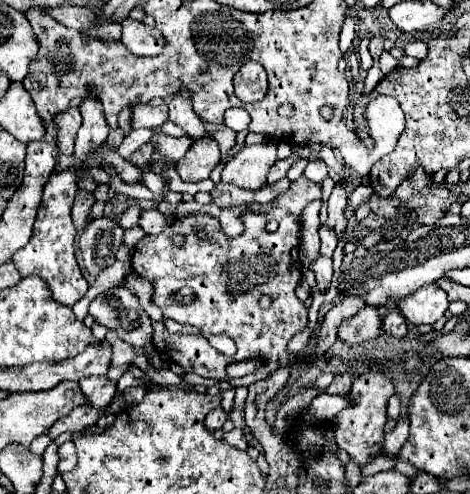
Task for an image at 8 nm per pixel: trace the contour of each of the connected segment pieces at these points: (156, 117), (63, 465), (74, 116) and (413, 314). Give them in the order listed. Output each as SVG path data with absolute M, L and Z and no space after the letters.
M133 105L131 107L131 127L139 129L139 127L161 127L167 121L167 105L159 105L159 107L151 107L151 105Z
M67 441L59 447L59 473L67 473L67 471L73 471L77 465L77 451L75 451L75 445L73 441Z
M69 109L67 113L61 113L55 117L59 121L59 151L63 155L73 155L73 143L77 137L77 129L81 127L81 113L79 109Z
M429 283L417 289L415 293L411 293L409 297L401 299L399 311L413 325L421 325L421 323L433 325L437 319L443 317L447 305L449 305L447 293L437 283Z

